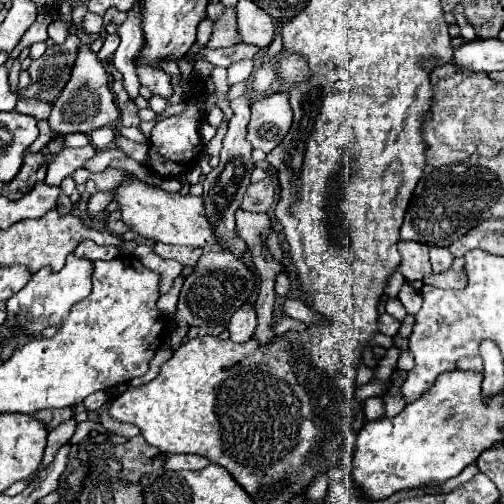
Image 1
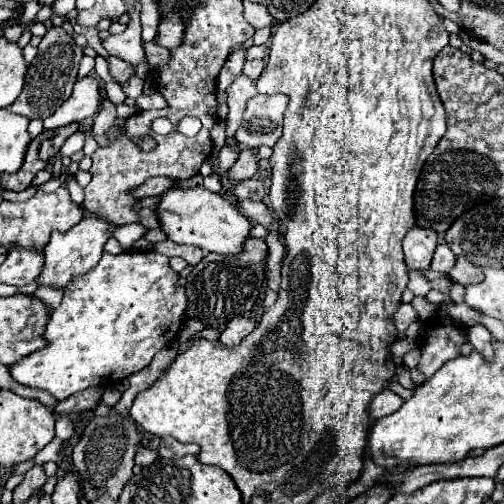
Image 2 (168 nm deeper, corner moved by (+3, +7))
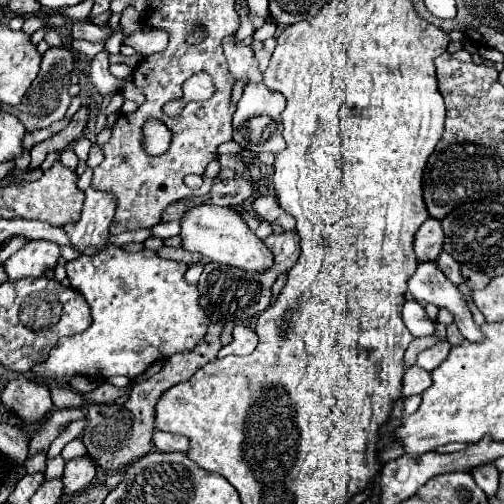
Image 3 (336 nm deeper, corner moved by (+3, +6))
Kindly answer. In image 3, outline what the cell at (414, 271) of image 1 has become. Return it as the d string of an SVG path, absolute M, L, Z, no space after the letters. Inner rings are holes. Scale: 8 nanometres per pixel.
M427 218L423 226L417 230L413 240L413 250L419 262L433 262L443 248L443 230L441 222L435 218Z

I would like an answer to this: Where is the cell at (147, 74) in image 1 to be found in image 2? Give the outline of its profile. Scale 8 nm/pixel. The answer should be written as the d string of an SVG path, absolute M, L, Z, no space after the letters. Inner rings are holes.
M135 1L135 13L131 13L131 21L127 31L121 35L109 35L103 39L103 47L109 51L109 55L121 57L129 61L131 65L145 63L145 53L143 53L143 43L141 43L141 23L139 23L139 13L141 13L141 3Z

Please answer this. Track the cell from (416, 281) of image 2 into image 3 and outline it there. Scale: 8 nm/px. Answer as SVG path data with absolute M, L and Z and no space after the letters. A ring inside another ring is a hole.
M423 262L417 266L415 274L409 278L409 292L415 300L425 304L435 304L449 308L455 316L455 324L459 332L471 342L483 342L481 328L473 322L471 310L459 294L459 288L445 278L445 274L435 266L435 262Z

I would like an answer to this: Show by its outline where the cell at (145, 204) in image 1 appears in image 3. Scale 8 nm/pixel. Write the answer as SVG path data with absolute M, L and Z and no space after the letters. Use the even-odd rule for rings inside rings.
M211 202L199 204L183 214L179 220L181 224L181 240L183 248L189 252L199 252L205 258L227 264L227 266L237 266L243 270L253 270L253 272L263 272L273 264L273 254L271 250L255 236L253 230L245 224L241 214L229 206L215 206Z

